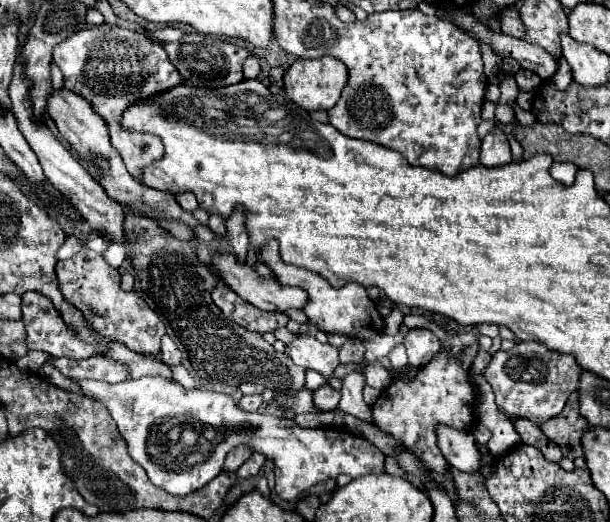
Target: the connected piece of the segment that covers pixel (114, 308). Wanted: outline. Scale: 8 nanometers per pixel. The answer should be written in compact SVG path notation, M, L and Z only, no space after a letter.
M87 247L77 255L57 261L59 289L67 303L77 307L87 325L103 339L113 343L123 343L135 353L157 355L161 349L161 337L165 335L165 325L159 315L135 293L121 289L121 275L117 269L107 265L107 261Z

